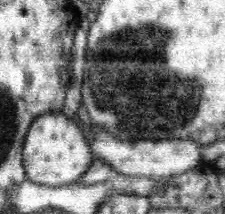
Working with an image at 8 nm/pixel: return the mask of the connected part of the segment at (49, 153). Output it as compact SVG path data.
M63 113L38 115L24 139L23 165L28 179L36 184L61 187L77 183L94 162L95 155L88 146L79 122L72 121Z

